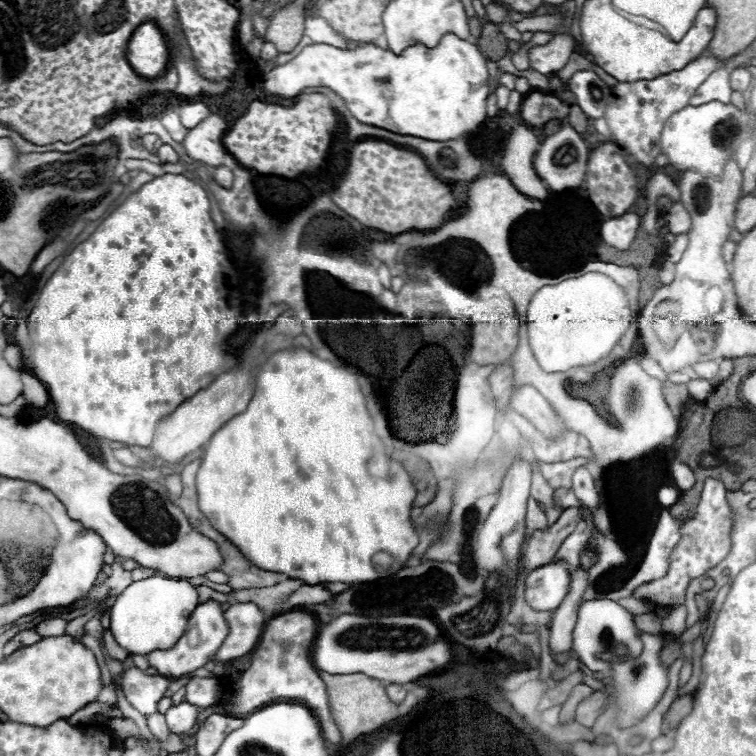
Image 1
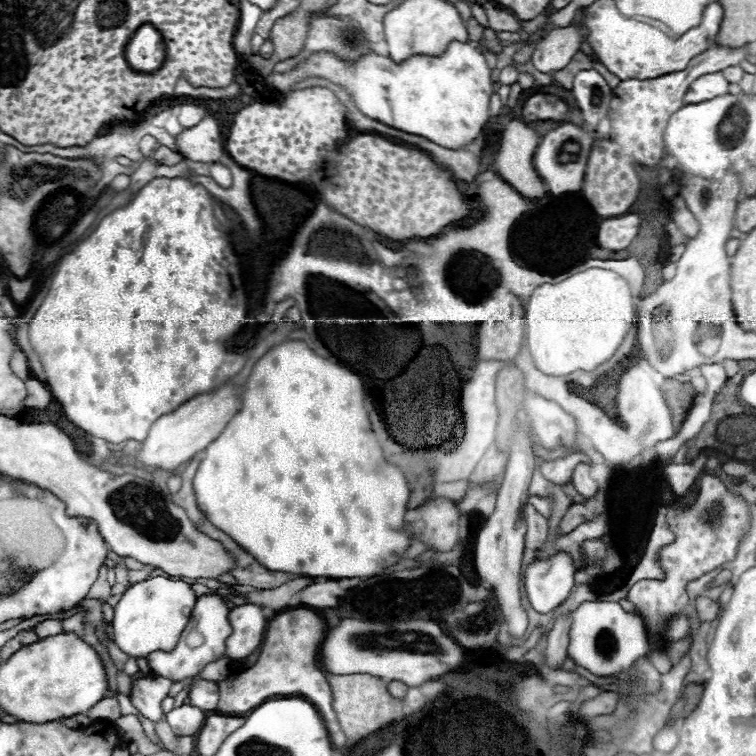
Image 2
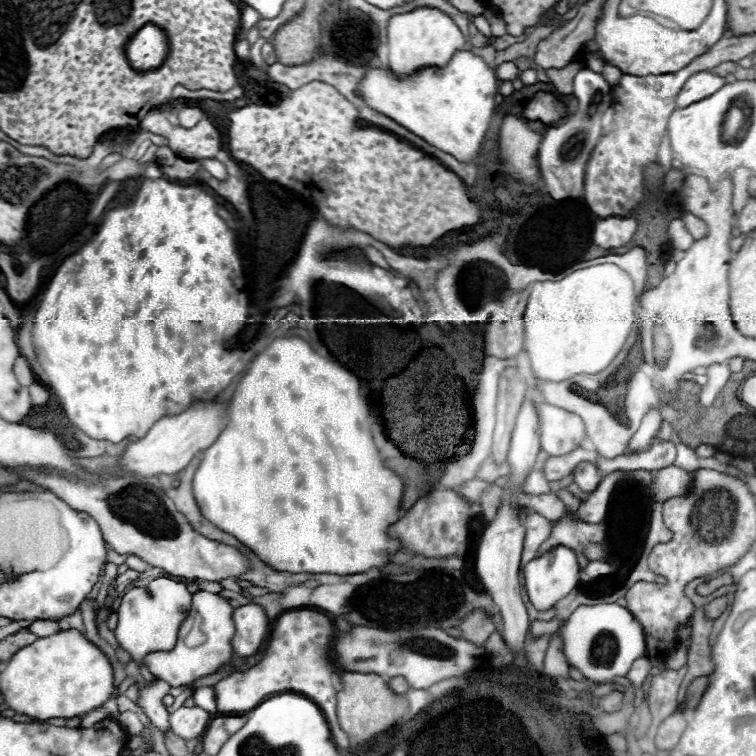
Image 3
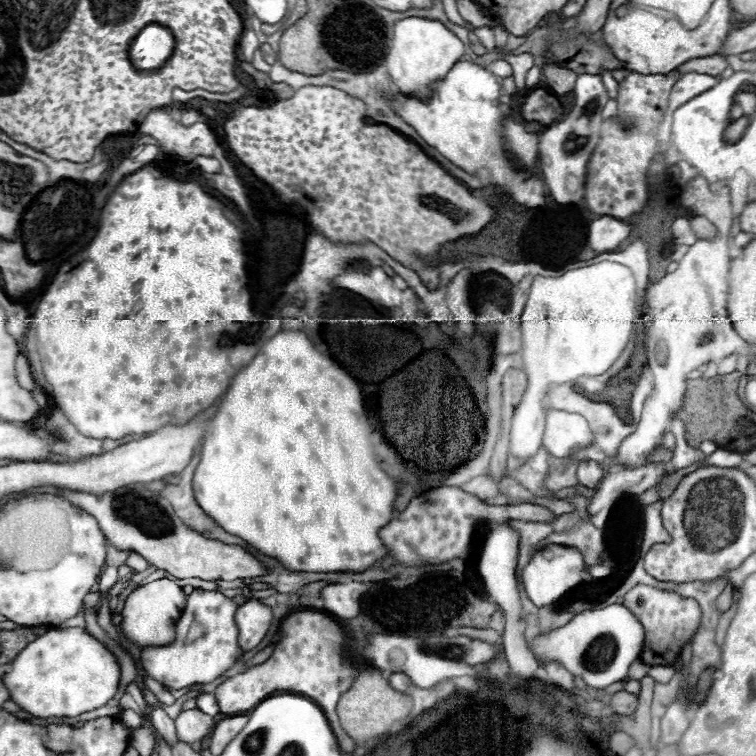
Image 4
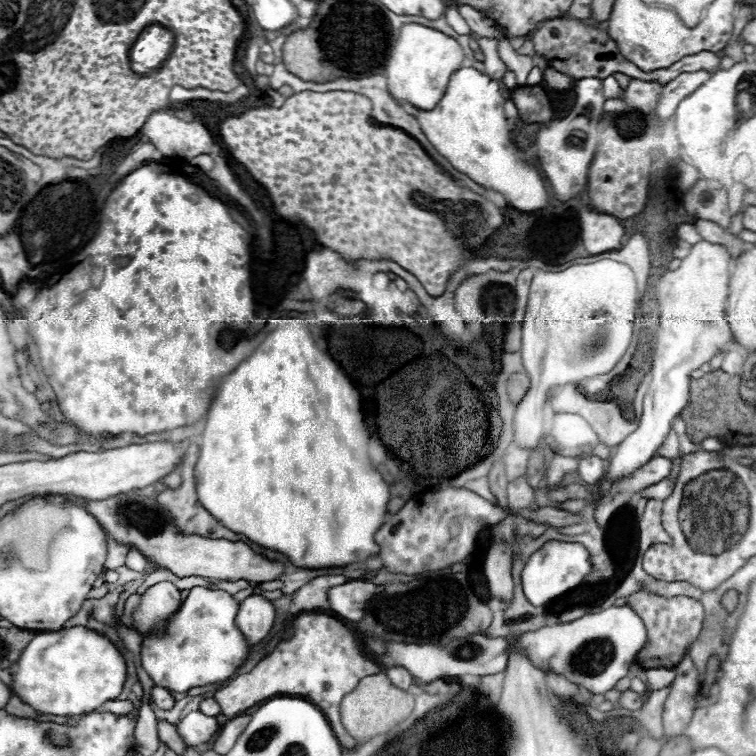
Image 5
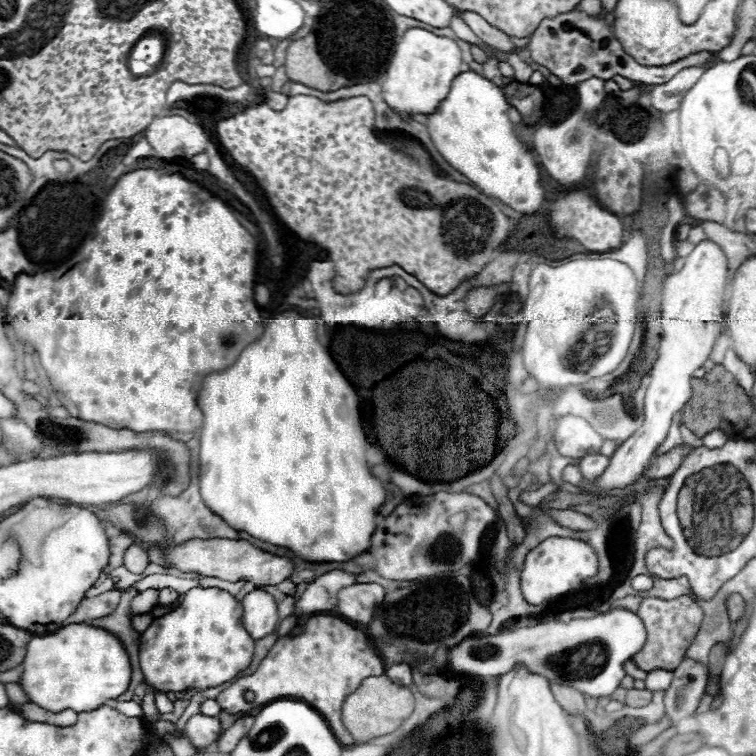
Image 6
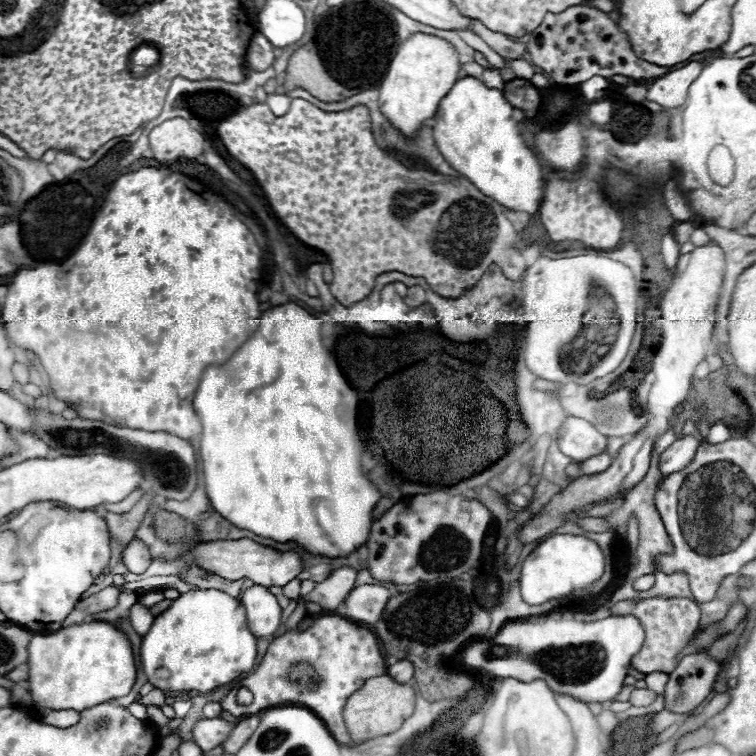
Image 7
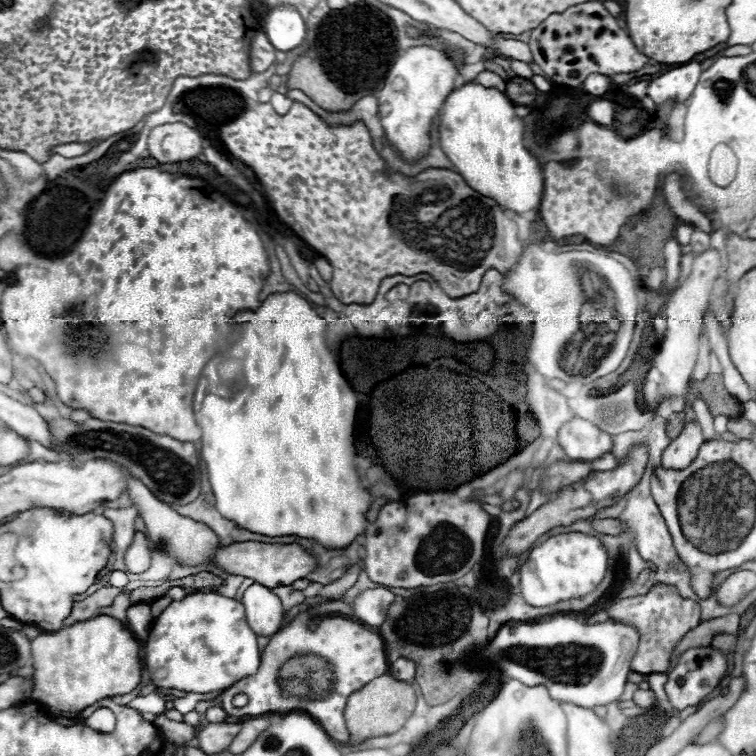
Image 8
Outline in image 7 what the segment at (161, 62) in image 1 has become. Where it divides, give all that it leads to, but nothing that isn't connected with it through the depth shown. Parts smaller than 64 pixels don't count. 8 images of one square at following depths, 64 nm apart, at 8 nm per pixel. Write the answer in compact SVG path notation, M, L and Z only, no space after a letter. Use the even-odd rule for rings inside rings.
M142 44L142 46L140 46L138 50L134 50L134 54L132 54L132 62L134 62L134 64L142 64L142 66L152 66L152 64L158 62L158 58L160 58L158 50L156 50L154 46L150 46L150 44Z

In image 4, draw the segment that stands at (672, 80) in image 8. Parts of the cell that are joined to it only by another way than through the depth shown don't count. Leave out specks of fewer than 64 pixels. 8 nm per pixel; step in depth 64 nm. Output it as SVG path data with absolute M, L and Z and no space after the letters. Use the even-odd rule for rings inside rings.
M690 72L690 74L680 76L676 80L676 84L672 86L672 92L670 92L670 98L668 98L668 110L676 110L680 104L694 98L698 92L704 92L706 88L710 88L716 82L718 82L718 78L710 76L710 74Z

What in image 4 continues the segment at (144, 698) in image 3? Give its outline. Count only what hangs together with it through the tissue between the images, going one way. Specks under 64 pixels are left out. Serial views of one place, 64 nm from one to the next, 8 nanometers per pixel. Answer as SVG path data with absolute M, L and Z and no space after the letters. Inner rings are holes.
M156 708L152 710L152 724L158 732L158 736L162 736L166 740L166 744L174 746L178 742L178 736L176 736L176 728L174 728L174 720L168 718L168 714L162 710L162 708Z

